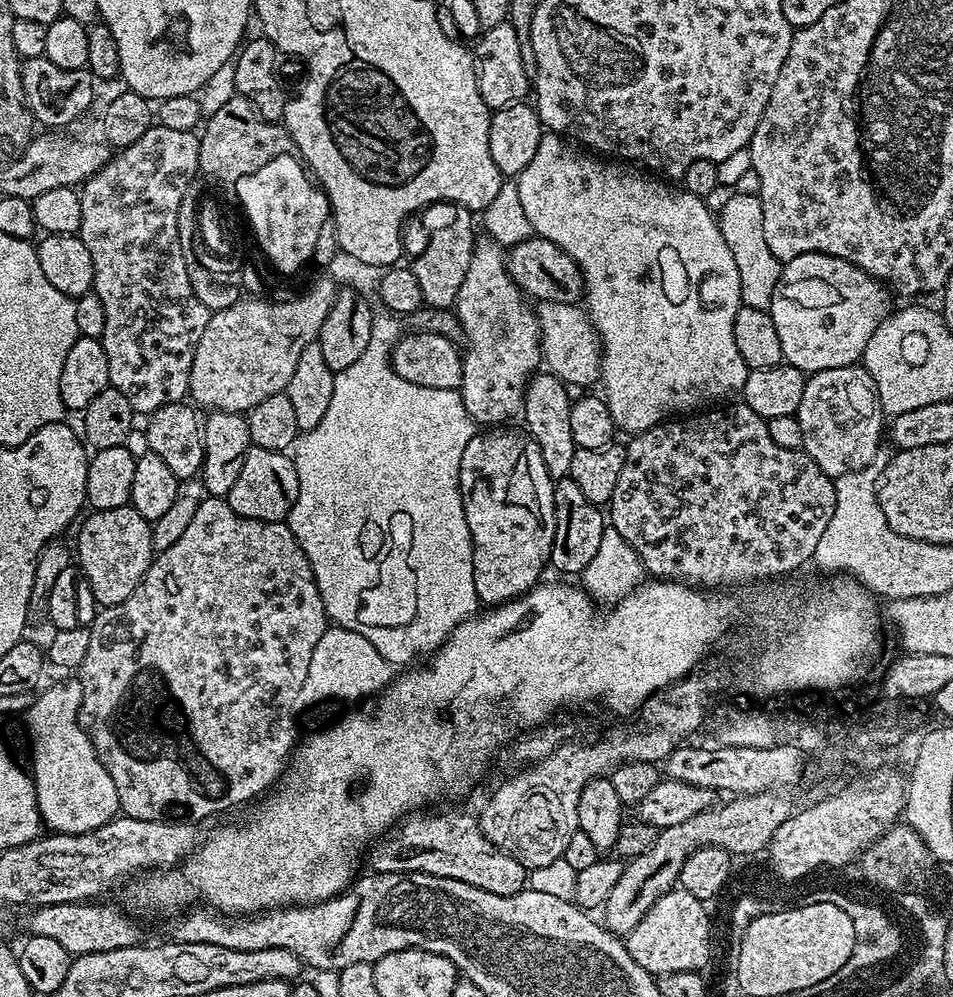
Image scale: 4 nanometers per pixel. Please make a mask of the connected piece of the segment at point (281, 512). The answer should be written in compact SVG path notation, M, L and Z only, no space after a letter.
M255 446L248 449L242 462L242 471L238 474L238 482L234 482L234 490L230 490L226 497L228 505L240 516L266 522L287 521L297 498L298 474L295 459L288 452L262 450Z

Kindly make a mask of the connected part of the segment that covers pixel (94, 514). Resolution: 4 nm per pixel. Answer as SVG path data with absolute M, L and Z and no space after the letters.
M131 503L118 506L114 510L92 510L79 521L80 533L76 536L74 543L74 556L78 561L78 567L88 579L90 590L94 594L97 605L107 606L126 602L130 594L142 582L146 570L152 565L154 553L152 551L152 525L138 510L134 510Z

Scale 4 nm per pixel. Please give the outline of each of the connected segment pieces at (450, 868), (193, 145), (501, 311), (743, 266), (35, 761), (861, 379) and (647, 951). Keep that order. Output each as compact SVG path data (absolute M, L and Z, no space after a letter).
M417 810L401 819L383 838L371 845L372 872L425 872L442 878L454 878L458 882L466 882L470 886L478 886L478 890L486 890L490 894L513 896L525 891L529 883L529 869L522 866L510 854L506 854L498 846L490 843L480 833L477 821L468 812L432 812Z
M157 123L134 146L121 148L109 159L108 164L102 170L95 172L88 180L84 181L79 189L82 202L82 226L78 233L80 241L90 250L90 262L94 262L93 289L102 300L105 310L105 330L102 343L106 350L106 362L110 366L109 385L118 390L118 394L126 397L130 402L133 413L151 414L157 412L167 404L179 404L188 396L188 383L190 382L190 366L194 362L194 350L198 346L198 338L202 338L202 330L206 330L206 322L210 315L209 305L203 304L194 294L194 286L190 286L190 274L186 274L186 254L182 250L182 242L178 238L178 210L182 206L182 198L190 191L188 184L192 175L197 175L199 166L199 142L200 137L193 130L170 130L170 126L162 126Z
M481 235L472 248L470 270L466 270L466 278L462 278L454 311L458 322L462 322L464 340L468 344L468 349L465 347L462 352L464 369L458 391L470 418L480 426L500 426L511 421L508 420L511 416L519 417L528 382L542 364L540 323L536 317L536 308L530 303L529 297L510 278L505 249L488 236Z
M733 191L730 202L726 202L726 206L722 206L718 213L718 219L722 238L726 238L726 246L730 246L730 254L734 254L734 262L738 265L743 307L767 309L771 305L776 283L780 280L782 261L774 258L774 254L770 254L770 246L766 246L766 237L762 234L762 202L759 195Z
M78 678L60 680L28 707L28 748L32 751L30 775L36 787L40 819L53 833L73 836L94 830L115 820L120 812L114 778L98 758L88 733L80 727L82 682Z
M862 366L811 373L805 379L802 402L795 416L802 425L803 451L833 478L860 472L876 460L886 417L874 386L874 378Z
M679 886L662 894L634 930L628 933L626 943L630 958L638 962L653 977L659 978L678 970L700 972L708 964L712 952L712 928L708 925L705 901L694 898L685 888Z

